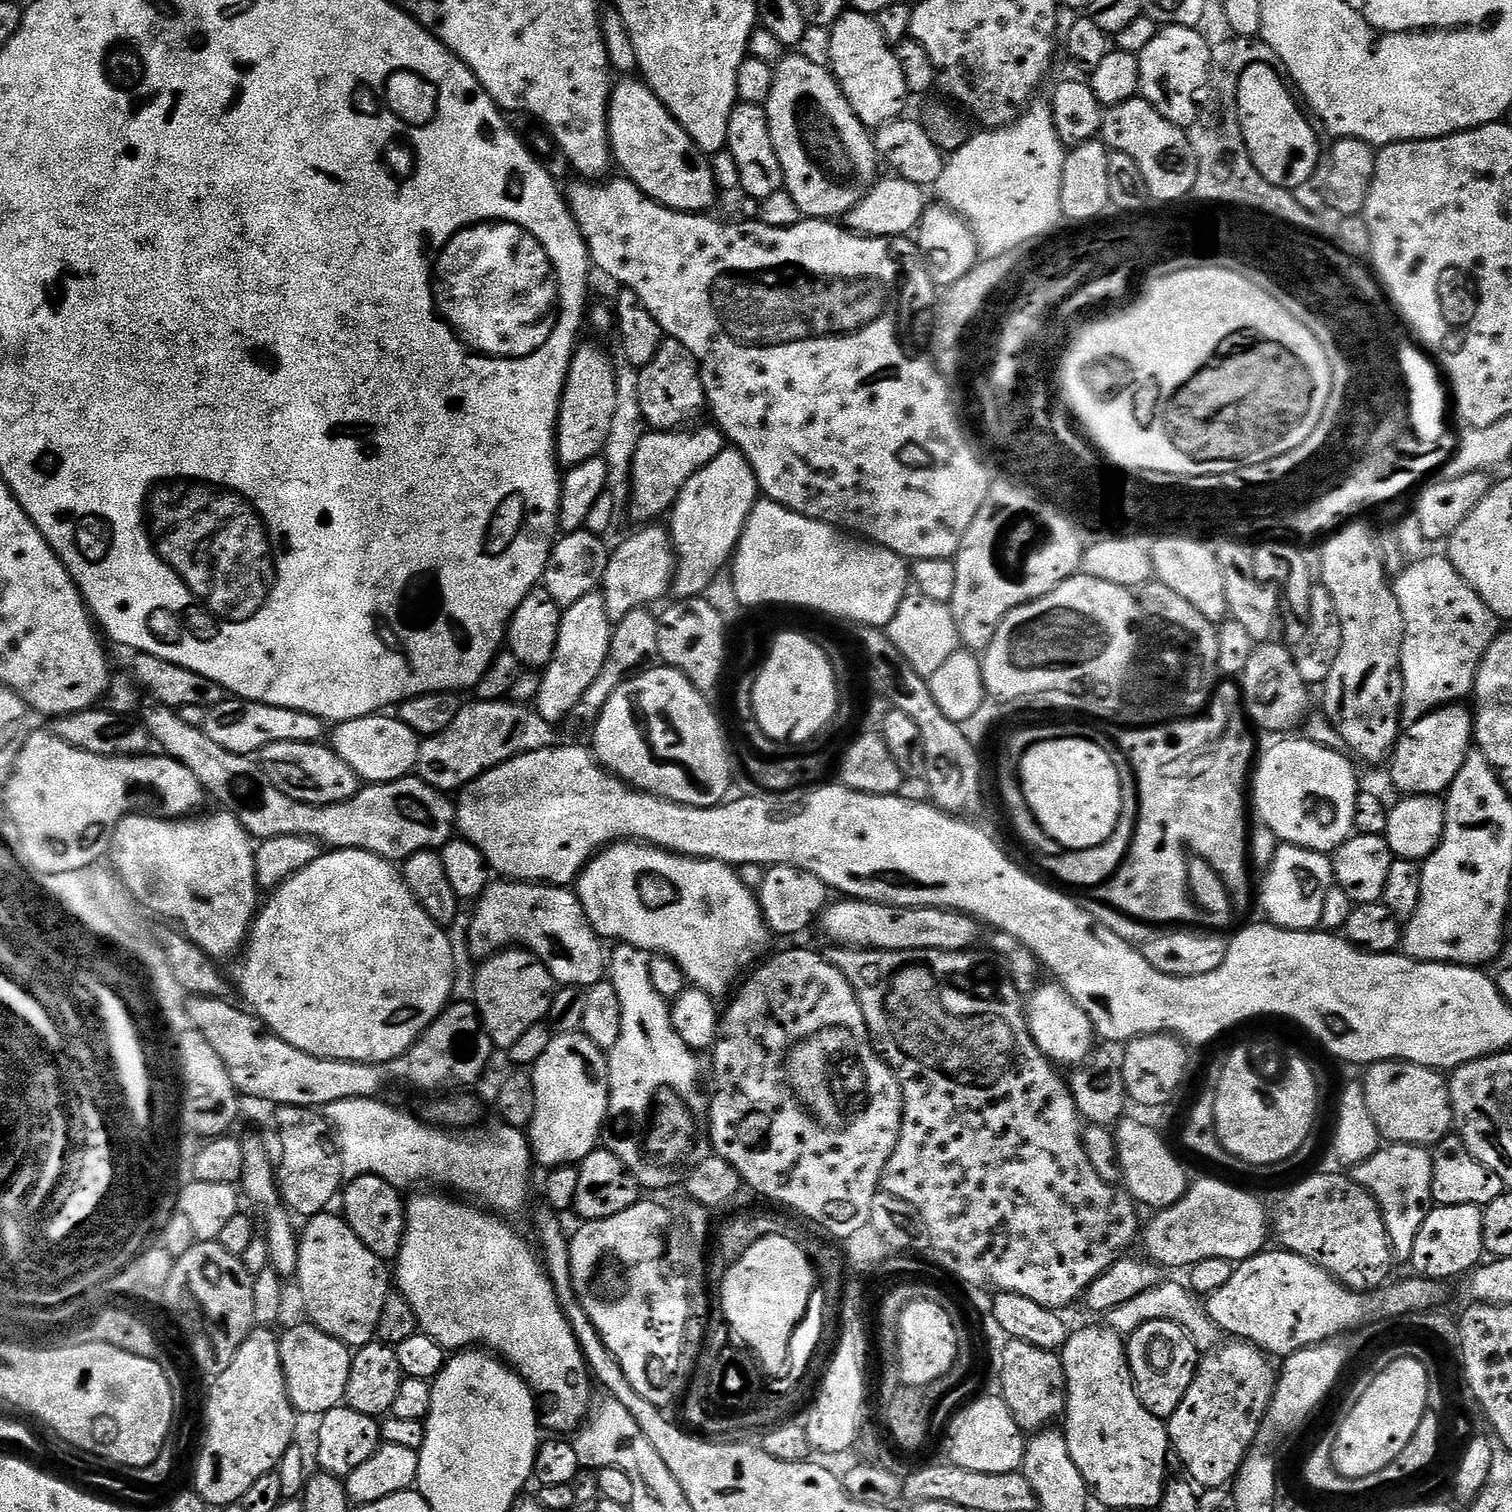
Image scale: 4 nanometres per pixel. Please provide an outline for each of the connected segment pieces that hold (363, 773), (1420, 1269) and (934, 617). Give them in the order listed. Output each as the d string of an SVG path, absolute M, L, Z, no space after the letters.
M377 714L341 720L333 728L336 729L330 741L332 751L342 758L342 762L346 762L346 766L350 766L350 770L354 770L365 785L389 784L415 773L421 737L395 715Z
M1478 1204L1433 1207L1426 1222L1422 1222L1422 1230L1418 1230L1418 1239L1414 1241L1411 1271L1418 1276L1442 1281L1447 1281L1450 1276L1463 1277L1471 1273L1486 1256L1482 1242L1483 1217L1484 1209Z
M919 594L905 596L902 606L898 606L898 614L886 625L888 640L910 662L910 666L919 676L931 678L934 670L950 658L950 654L958 651L960 635L954 626L952 609L948 604L934 602L934 598L926 598Z

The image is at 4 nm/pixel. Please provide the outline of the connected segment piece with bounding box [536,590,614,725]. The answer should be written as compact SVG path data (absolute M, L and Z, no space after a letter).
M603 591L586 594L586 598L563 609L558 626L558 642L554 646L554 658L543 669L540 689L536 692L536 712L548 724L563 725L571 716L578 698L590 690L590 682L598 678L606 658L610 654L614 622L606 614Z

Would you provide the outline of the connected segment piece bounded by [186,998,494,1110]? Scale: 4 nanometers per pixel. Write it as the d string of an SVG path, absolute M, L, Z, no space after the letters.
M192 998L187 1001L191 1027L201 1032L214 1046L214 1054L222 1058L230 1078L234 1082L237 1093L241 1097L253 1096L271 1100L275 1105L288 1105L290 1107L304 1107L323 1109L330 1102L342 1102L342 1098L373 1098L381 1095L387 1084L409 1084L420 1092L436 1092L432 1094L452 1094L457 1090L468 1090L471 1084L480 1080L480 1075L488 1068L492 1060L494 1045L486 1034L484 1023L480 1020L480 1012L475 1003L456 1004L449 1003L444 1013L437 1018L425 1032L408 1047L408 1051L402 1053L397 1060L387 1060L385 1064L359 1064L353 1060L327 1060L321 1056L311 1056L298 1046L290 1046L281 1036L275 1032L269 1032L267 1027L251 1011L243 1007L235 1008L224 998Z

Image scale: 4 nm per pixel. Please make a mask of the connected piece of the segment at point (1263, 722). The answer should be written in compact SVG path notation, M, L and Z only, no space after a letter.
M1264 642L1253 647L1250 662L1246 662L1246 670L1242 673L1243 680L1242 699L1246 716L1255 727L1257 724L1268 732L1288 734L1295 724L1300 726L1305 723L1310 712L1308 710L1310 685L1304 681L1302 674L1298 674L1298 666L1294 666L1292 653L1283 643Z

